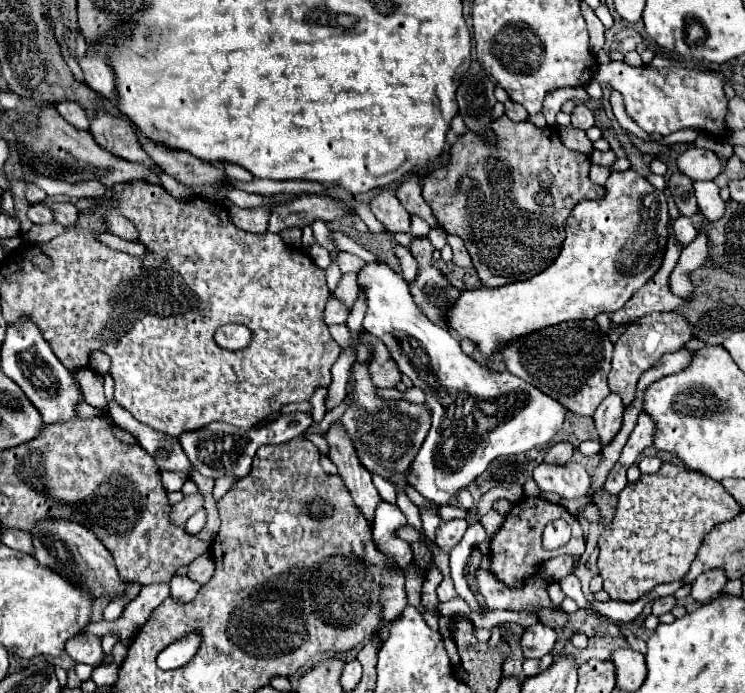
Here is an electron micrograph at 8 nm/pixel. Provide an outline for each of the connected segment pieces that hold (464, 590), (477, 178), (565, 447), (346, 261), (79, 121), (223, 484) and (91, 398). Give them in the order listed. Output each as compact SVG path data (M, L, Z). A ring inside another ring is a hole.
M458 544L458 546L450 552L450 574L452 574L452 580L454 580L456 592L470 604L472 612L484 614L484 610L478 606L474 594L468 590L468 582L466 582L466 578L464 578L464 564L466 564L470 552L472 552L472 546L464 546L464 544Z
M502 116L494 122L494 132L498 136L498 148L486 148L474 132L466 132L450 148L450 164L430 172L422 186L422 196L436 214L440 226L448 234L458 234L464 240L466 250L472 256L472 264L482 284L488 288L528 280L546 270L562 250L566 238L564 224L574 206L582 200L598 200L606 194L604 186L594 184L588 176L592 166L590 158L568 150L556 128L536 128L528 120L512 122L508 116Z
M558 442L546 452L546 462L548 464L566 464L574 454L574 446L570 442Z
M342 252L338 256L338 266L340 266L342 272L360 272L364 268L364 262L358 256L354 256L354 254Z
M60 102L56 104L56 110L60 116L64 116L72 126L76 128L82 128L82 130L88 130L90 128L90 122L86 118L86 112L82 110L82 106L74 104L74 102Z
M224 476L219 478L215 481L214 489L213 489L213 496L216 501L220 500L226 492L228 492L234 484L239 482L241 479L236 477L228 477Z
M88 366L80 368L80 370L74 370L74 376L82 388L82 394L84 394L84 400L92 406L102 406L106 408L106 396L104 396L104 390L102 390L102 376L94 370L90 370Z

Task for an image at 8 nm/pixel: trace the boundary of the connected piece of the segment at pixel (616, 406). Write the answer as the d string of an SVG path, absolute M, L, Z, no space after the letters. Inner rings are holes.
M612 392L610 396L606 396L606 400L594 412L596 432L600 436L600 444L602 446L606 446L606 444L610 444L614 440L614 436L622 428L622 418L624 418L624 404Z

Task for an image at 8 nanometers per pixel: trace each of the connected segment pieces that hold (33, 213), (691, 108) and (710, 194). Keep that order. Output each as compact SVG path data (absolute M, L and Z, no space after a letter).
M34 204L28 210L28 218L34 224L50 224L50 222L54 222L54 210L46 204Z
M608 62L600 64L596 76L602 86L608 84L624 96L626 112L630 118L648 134L668 136L676 130L696 128L704 130L710 136L724 138L726 124L726 96L724 84L714 74L704 74L688 68L668 66L668 68L650 68L650 66L628 66L626 62Z
M694 182L698 206L710 222L716 222L724 214L724 200L720 198L720 188L714 182Z

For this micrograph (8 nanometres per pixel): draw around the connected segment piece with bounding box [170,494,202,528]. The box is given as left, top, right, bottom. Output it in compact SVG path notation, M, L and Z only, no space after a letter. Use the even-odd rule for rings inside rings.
M198 494L198 496L186 496L182 502L178 502L178 504L172 506L170 522L172 522L174 526L178 526L178 528L184 528L186 520L188 520L198 508L202 508L202 496L200 496L200 494Z

